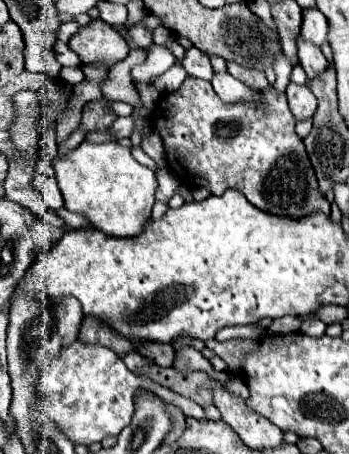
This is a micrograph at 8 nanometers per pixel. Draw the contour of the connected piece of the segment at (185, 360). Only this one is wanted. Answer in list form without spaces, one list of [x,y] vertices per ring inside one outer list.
[[[192,346],[183,347],[175,352],[173,368],[182,373],[204,371],[207,372],[209,376],[222,383],[228,379],[227,372],[215,371],[210,361]]]

